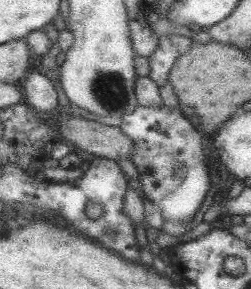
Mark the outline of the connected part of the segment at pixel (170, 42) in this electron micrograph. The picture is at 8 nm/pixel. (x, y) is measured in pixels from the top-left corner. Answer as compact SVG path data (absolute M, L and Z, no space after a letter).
M155 32L158 44L154 48L154 52L147 57L148 60L148 76L158 89L168 79L171 66L178 56L188 52L192 47L192 42L186 36L180 34L162 35Z

